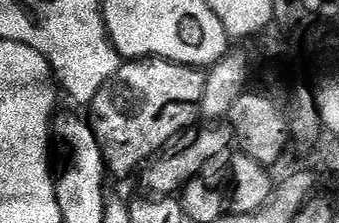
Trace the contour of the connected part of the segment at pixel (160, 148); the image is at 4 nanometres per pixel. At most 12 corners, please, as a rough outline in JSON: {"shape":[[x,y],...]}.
{"shape":[[127,60],[93,96],[108,171],[131,176],[195,121],[206,73]]}

